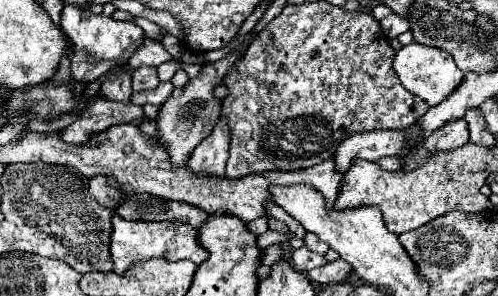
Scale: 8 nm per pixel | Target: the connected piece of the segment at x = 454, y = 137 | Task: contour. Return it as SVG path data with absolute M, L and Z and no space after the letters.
M465 119L449 121L443 127L435 129L419 147L413 149L413 155L407 159L407 169L415 169L417 165L421 165L423 157L429 157L429 153L455 149L455 147L465 145L467 141L469 141L467 121Z

